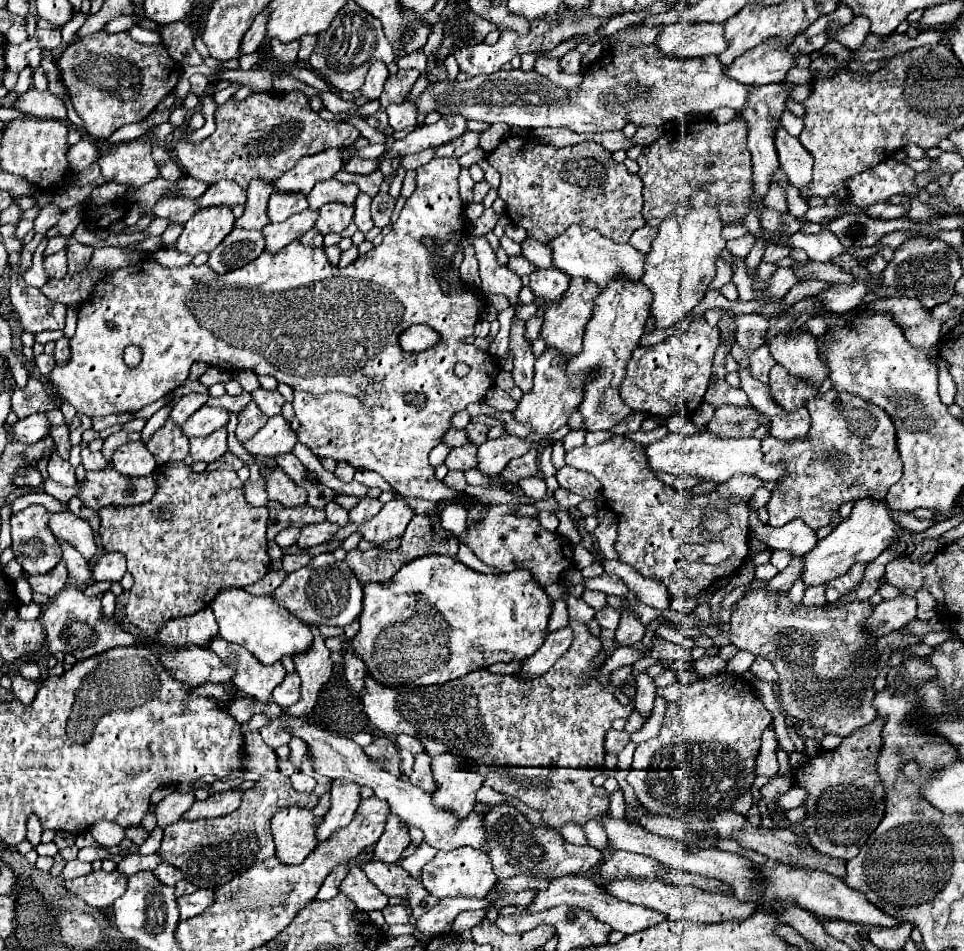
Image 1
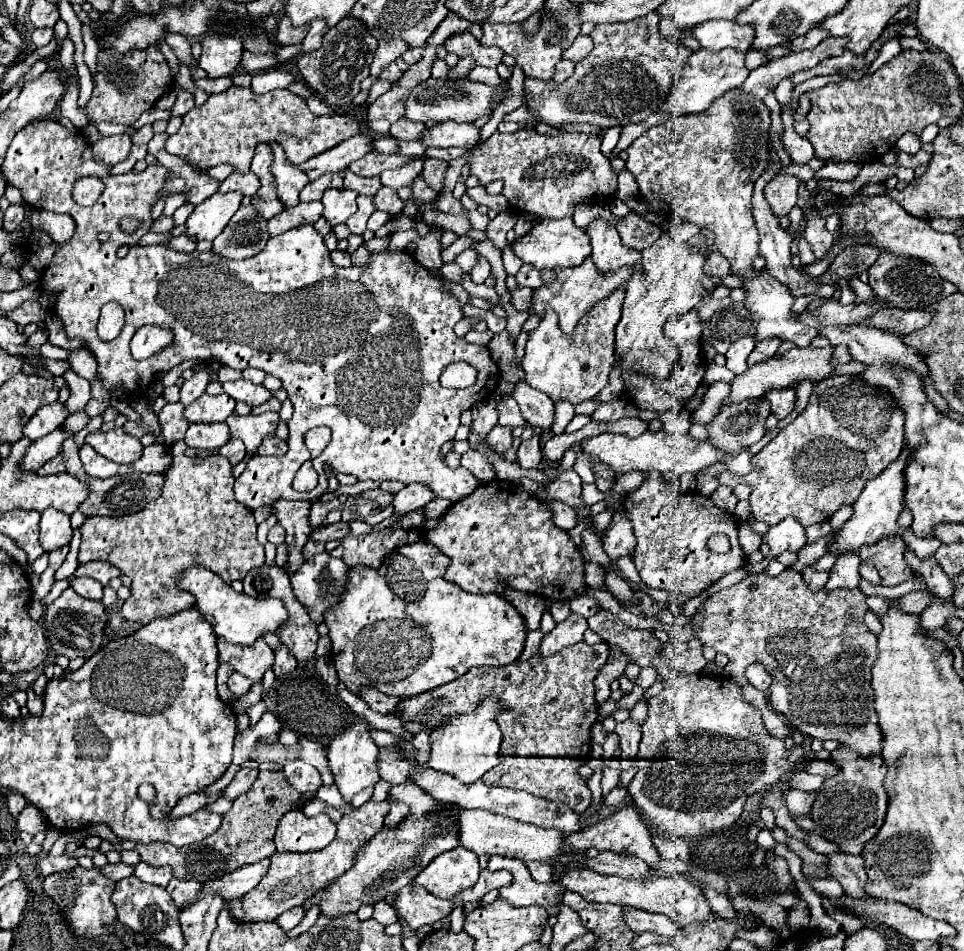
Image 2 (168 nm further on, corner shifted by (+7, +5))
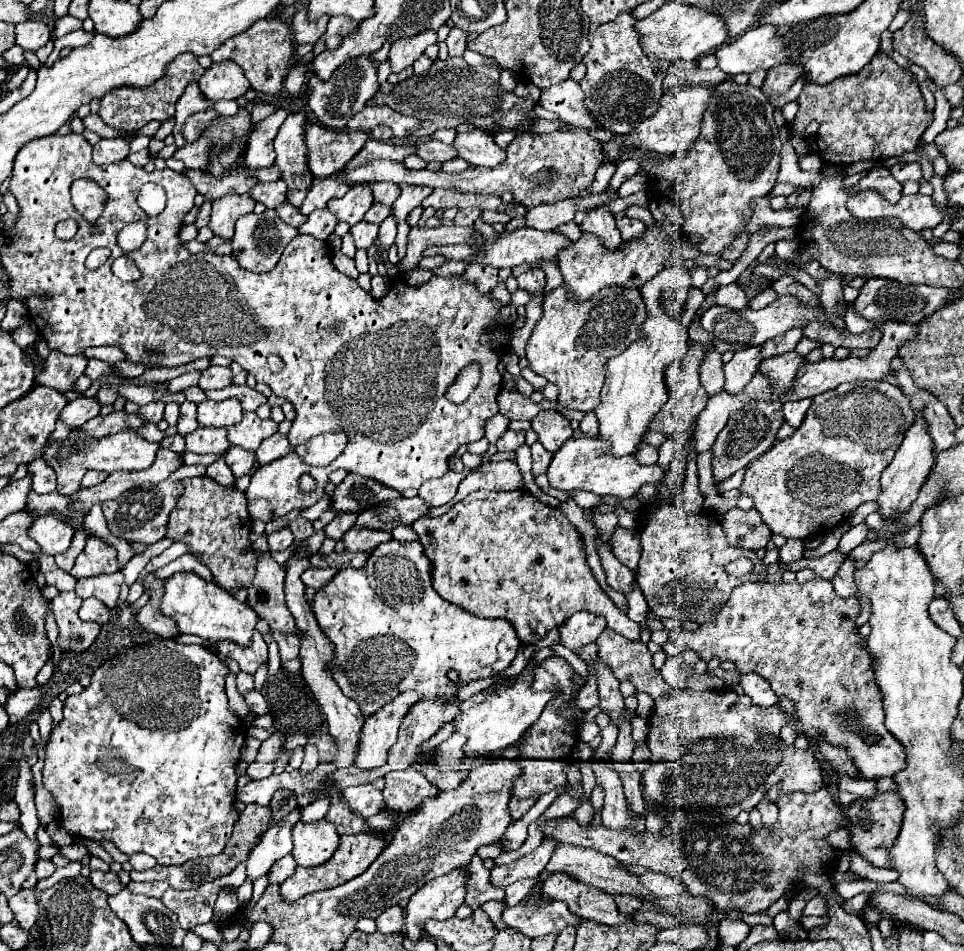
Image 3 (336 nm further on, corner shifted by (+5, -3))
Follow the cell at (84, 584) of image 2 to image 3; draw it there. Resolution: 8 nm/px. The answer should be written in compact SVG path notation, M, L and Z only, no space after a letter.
M93 596L91 598L85 598L83 600L83 606L79 610L79 618L81 620L93 620L93 622L99 622L99 624L105 624L109 620L109 608L103 606L101 600L95 600Z

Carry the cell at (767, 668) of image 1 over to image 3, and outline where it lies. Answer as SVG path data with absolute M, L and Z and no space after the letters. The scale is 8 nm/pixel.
M741 674L741 686L743 686L745 694L747 694L757 706L769 708L769 706L775 706L777 700L779 700L779 698L775 696L775 692L771 690L771 684L767 684L767 680L763 680L761 676Z

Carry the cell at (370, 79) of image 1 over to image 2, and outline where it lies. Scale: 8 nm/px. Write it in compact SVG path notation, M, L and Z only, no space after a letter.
M381 40L371 64L371 76L379 76L391 62L401 58L405 50L409 50L409 46L403 40Z

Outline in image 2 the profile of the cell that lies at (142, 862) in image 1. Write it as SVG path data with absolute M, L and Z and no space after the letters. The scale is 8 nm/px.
M119 862L119 864L107 864L107 866L101 868L101 874L107 876L107 878L111 878L113 882L119 882L121 878L127 878L127 876L133 874L133 866L127 866L123 862Z

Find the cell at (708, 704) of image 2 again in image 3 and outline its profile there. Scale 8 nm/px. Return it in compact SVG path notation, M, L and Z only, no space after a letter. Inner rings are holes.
M605 628L595 644L599 646L601 662L611 668L617 680L629 680L637 690L647 692L655 700L647 736L647 746L651 750L651 768L643 774L643 796L647 800L671 810L715 810L715 814L735 820L741 810L749 812L761 798L775 802L781 796L793 792L815 792L823 786L821 764L813 750L797 750L795 746L785 746L781 742L779 730L787 724L787 716L779 706L759 708L751 702L749 696L739 696L729 688L715 691L671 688L665 682L663 674L653 666L653 654L647 650L647 646L637 640L627 640L611 628ZM685 756L688 756L688 762L681 760Z

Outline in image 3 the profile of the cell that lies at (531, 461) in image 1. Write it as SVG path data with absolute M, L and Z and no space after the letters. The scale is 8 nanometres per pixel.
M535 442L531 446L531 454L533 454L533 476L539 476L539 474L545 474L547 468L549 468L549 462L553 458L553 452L547 452L539 442Z

